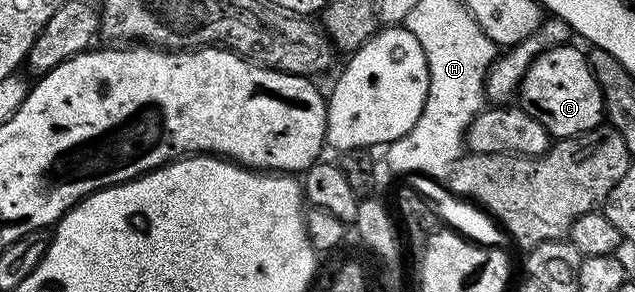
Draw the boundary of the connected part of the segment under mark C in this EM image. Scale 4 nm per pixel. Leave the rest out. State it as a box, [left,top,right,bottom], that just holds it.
[519,43,606,139]

